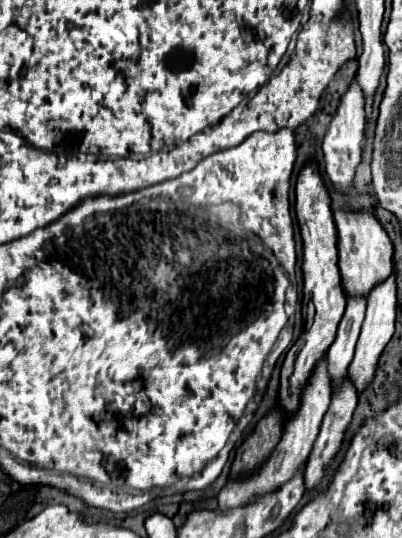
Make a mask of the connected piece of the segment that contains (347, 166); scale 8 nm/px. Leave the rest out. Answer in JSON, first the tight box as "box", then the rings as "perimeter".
{"box":[323,81,365,193],"perimeter":[[[357,81],[351,83],[349,91],[343,95],[341,105],[329,125],[329,131],[323,141],[323,153],[325,153],[325,171],[329,177],[329,183],[333,189],[339,193],[349,193],[353,187],[353,177],[355,169],[361,163],[361,153],[363,153],[363,131],[365,131],[365,111],[363,111],[363,93],[357,85]]]}

